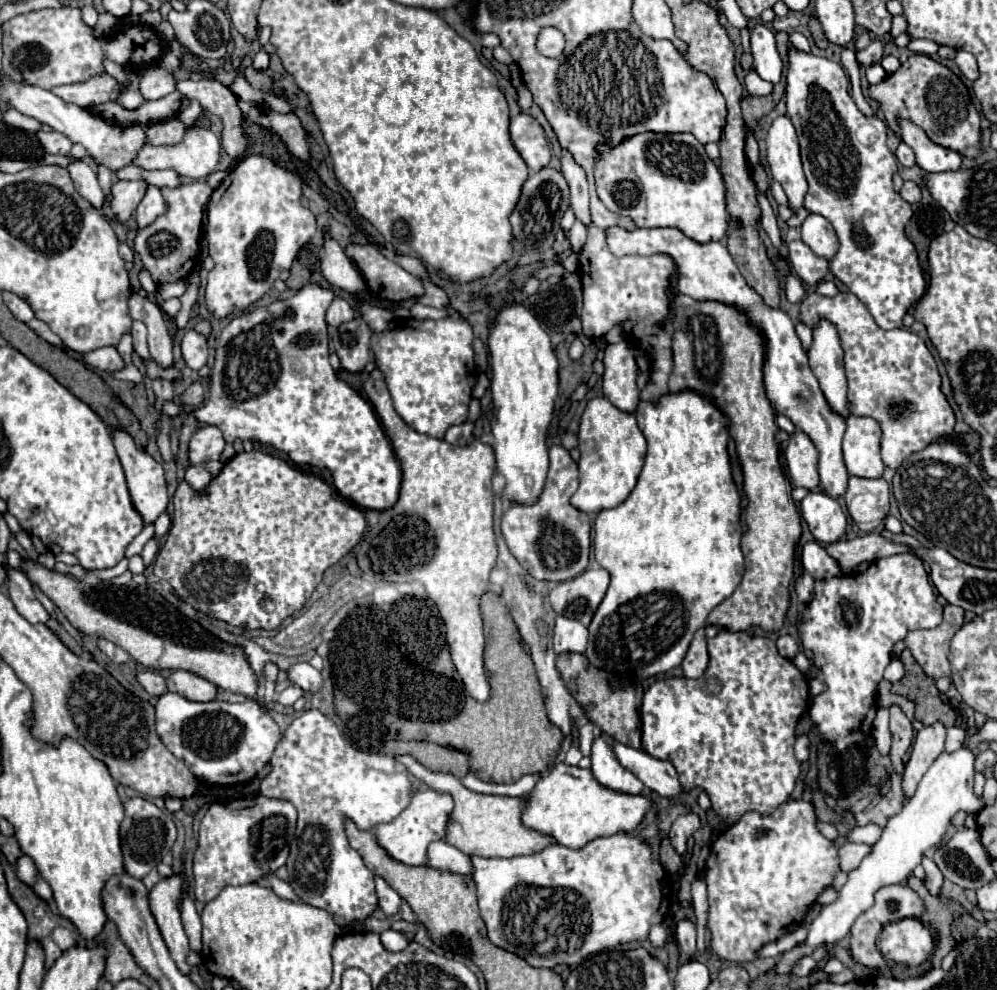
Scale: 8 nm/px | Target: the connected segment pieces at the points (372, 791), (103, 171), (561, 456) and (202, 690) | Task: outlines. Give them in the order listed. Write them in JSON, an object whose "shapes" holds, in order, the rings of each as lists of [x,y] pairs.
{"shapes":[[[[317,708],[305,710],[303,716],[291,722],[291,726],[285,730],[283,738],[279,740],[273,752],[271,764],[273,770],[261,782],[259,792],[273,798],[279,796],[283,800],[289,800],[299,812],[293,852],[289,852],[287,858],[289,886],[301,898],[301,902],[315,908],[323,908],[333,916],[335,924],[341,928],[353,922],[365,922],[379,908],[375,892],[375,874],[365,866],[359,852],[355,854],[355,850],[349,846],[343,828],[343,818],[353,818],[357,828],[361,830],[369,830],[381,822],[395,820],[413,798],[413,786],[409,780],[407,766],[393,756],[359,752],[358,748],[345,739],[340,729],[335,726],[335,722]]],[[[99,164],[97,166],[97,178],[99,178],[99,184],[101,184],[101,188],[107,192],[107,196],[109,196],[109,188],[111,188],[111,180],[113,180],[113,174],[111,174],[111,170],[107,168],[107,166],[103,166],[103,164]]],[[[561,444],[549,446],[549,472],[535,504],[515,504],[509,502],[509,508],[501,516],[501,532],[507,542],[511,554],[519,560],[519,564],[537,580],[551,580],[551,582],[565,582],[579,576],[589,562],[589,546],[591,546],[591,524],[589,514],[571,506],[569,498],[577,490],[577,462],[571,458],[569,450]]],[[[173,670],[167,676],[167,688],[197,702],[209,702],[217,698],[217,688],[211,682],[187,670]]]]}

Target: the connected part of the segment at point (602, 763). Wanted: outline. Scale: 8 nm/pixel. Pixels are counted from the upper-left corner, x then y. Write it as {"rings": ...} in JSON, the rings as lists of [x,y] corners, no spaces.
{"rings":[[[605,732],[593,740],[591,762],[591,770],[603,786],[627,794],[643,792],[643,782],[631,770],[619,764],[613,748],[609,746],[609,736]]]}

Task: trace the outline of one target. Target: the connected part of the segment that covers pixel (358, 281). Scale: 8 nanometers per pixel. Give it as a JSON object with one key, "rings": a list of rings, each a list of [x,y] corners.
{"rings":[[[325,236],[325,258],[321,262],[323,276],[337,288],[349,290],[353,294],[363,294],[365,282],[361,274],[353,268],[351,260],[343,252],[343,248],[329,236]]]}

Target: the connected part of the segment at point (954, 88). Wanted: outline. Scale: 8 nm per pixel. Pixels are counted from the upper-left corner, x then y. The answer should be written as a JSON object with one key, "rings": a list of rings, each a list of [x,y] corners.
{"rings":[[[909,56],[897,72],[889,74],[883,82],[869,86],[869,96],[879,102],[885,122],[895,134],[899,134],[897,120],[903,118],[923,128],[929,140],[943,148],[955,150],[967,158],[977,158],[981,154],[981,118],[969,98],[965,84],[949,68],[931,60],[929,56]]]}

